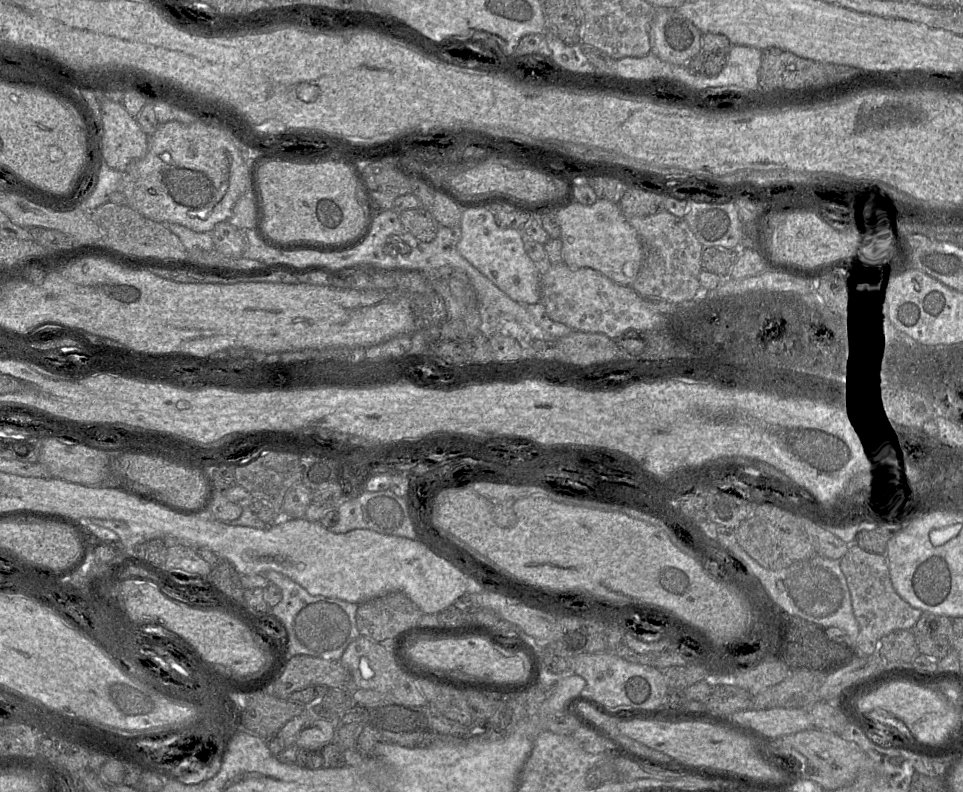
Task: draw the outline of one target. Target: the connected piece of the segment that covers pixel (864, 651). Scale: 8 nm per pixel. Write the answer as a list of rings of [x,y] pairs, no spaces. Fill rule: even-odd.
[[[850,544],[846,554],[839,560],[851,596],[854,616],[859,625],[855,641],[857,655],[869,656],[879,647],[879,640],[895,630],[912,630],[922,611],[903,600],[893,588],[885,555],[863,550]]]

